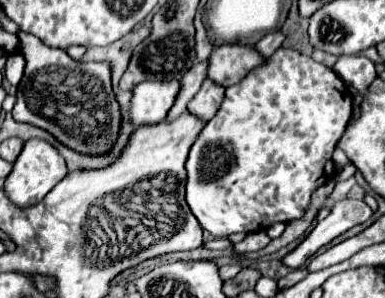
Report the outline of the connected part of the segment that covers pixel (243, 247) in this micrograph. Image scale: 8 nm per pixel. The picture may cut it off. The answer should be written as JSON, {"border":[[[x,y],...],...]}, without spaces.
{"border":[[[259,231],[259,233],[251,233],[251,235],[247,235],[241,243],[235,243],[233,245],[233,249],[235,249],[235,253],[242,254],[246,252],[255,252],[259,251],[259,249],[263,249],[265,245],[269,245],[269,235],[265,233],[265,231]]]}

